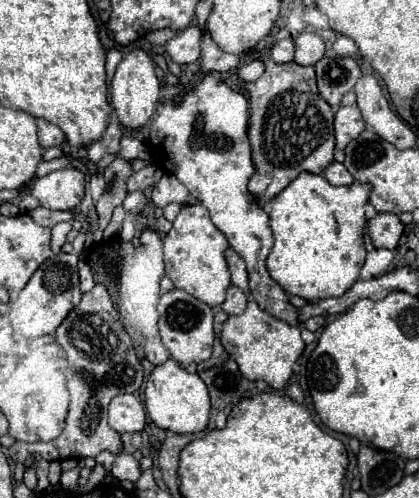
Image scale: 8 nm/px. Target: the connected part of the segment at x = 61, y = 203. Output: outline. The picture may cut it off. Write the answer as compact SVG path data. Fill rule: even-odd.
M76 168L50 172L36 180L30 194L48 210L74 210L84 198L84 174Z

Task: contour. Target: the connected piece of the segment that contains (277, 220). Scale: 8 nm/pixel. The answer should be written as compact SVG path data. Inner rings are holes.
M302 172L290 182L274 200L270 208L270 226L274 232L274 248L266 258L270 276L292 296L300 296L308 302L318 302L332 296L342 296L360 276L364 264L364 204L368 202L372 186L366 182L354 182L352 186L332 186L324 176Z

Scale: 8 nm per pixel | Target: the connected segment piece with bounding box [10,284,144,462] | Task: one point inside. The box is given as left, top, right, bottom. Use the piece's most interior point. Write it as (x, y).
(101, 361)

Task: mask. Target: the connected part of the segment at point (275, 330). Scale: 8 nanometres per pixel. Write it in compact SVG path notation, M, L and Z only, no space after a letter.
M248 302L248 308L238 316L228 316L222 324L222 346L234 356L240 372L248 380L264 380L274 390L282 390L292 376L292 366L304 350L300 328L274 318L272 314L258 308L256 302Z

